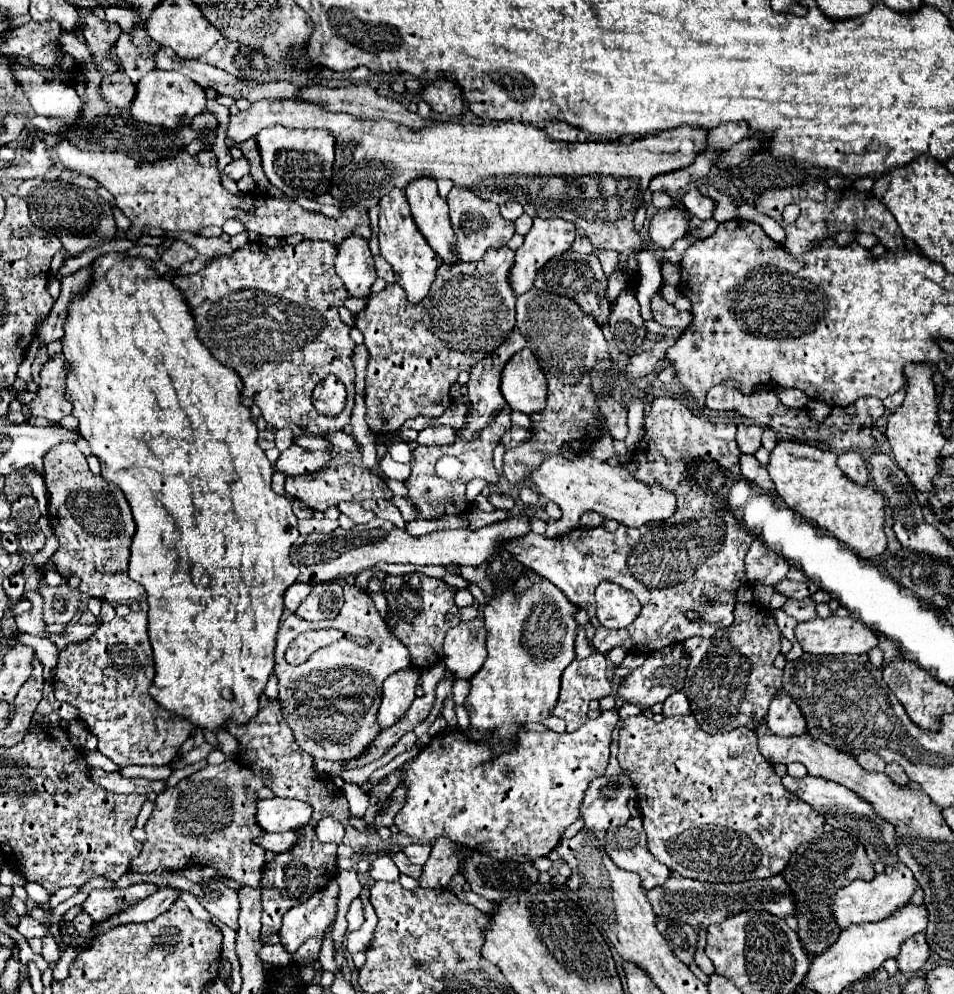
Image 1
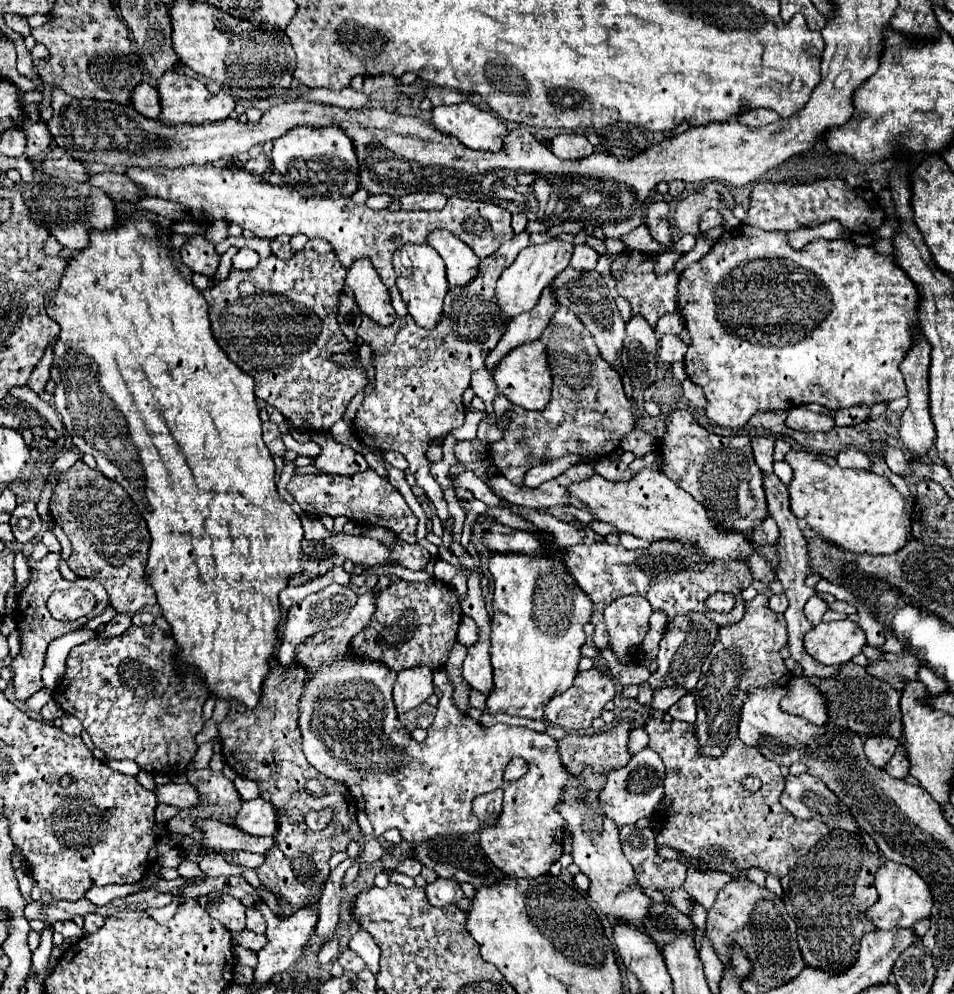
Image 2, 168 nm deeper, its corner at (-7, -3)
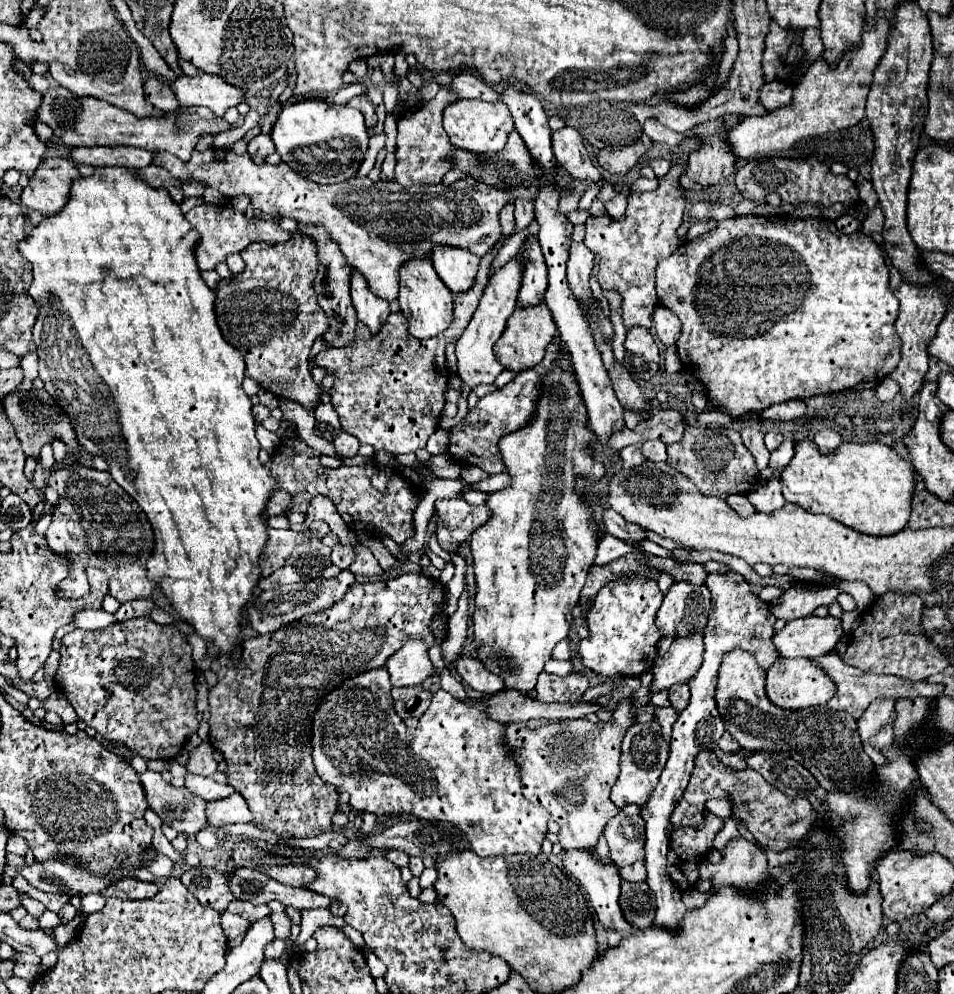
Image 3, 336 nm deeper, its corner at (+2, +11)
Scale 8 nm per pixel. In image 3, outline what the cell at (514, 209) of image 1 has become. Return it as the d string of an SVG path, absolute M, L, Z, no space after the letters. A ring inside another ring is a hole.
M510 202L510 206L506 206L504 210L502 210L502 214L500 214L500 222L502 222L502 234L506 236L506 238L510 238L512 234L514 234L514 206L512 206L512 202Z

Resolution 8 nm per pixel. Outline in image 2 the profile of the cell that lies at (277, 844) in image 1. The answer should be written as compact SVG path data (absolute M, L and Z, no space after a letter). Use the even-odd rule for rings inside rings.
M199 820L199 828L207 832L207 840L203 840L205 850L227 852L227 850L243 850L255 854L267 854L275 848L275 840L271 836L251 836L235 826L219 824L219 820Z

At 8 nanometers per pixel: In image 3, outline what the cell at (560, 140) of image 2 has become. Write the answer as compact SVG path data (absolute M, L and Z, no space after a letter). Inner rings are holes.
M560 128L552 134L552 148L558 160L558 166L564 168L572 180L590 180L596 182L602 178L602 168L596 168L590 160L582 136L574 128Z

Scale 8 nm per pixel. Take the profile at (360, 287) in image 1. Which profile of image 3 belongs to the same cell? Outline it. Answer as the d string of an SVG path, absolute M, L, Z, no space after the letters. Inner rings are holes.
M354 270L354 276L352 276L352 302L354 302L354 308L356 308L358 320L372 334L378 334L378 330L382 328L382 324L386 322L386 318L390 314L390 304L382 302L374 294L370 294L362 274L358 274L356 270Z

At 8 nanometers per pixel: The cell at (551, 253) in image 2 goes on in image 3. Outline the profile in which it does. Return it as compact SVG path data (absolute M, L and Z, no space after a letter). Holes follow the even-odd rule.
M520 256L512 258L504 268L496 270L496 274L492 276L490 284L486 286L482 298L480 298L480 306L474 312L468 328L464 330L464 334L458 338L456 342L456 356L458 356L458 376L462 380L464 386L474 388L478 384L494 384L496 376L504 370L502 364L496 360L494 354L494 344L496 340L502 336L504 328L506 328L506 320L510 318L510 314L516 308L516 296L518 296L518 286L522 280L522 266L520 266Z

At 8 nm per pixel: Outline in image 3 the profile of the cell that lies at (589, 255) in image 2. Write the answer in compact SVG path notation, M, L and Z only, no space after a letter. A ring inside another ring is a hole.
M572 244L568 260L568 282L570 290L584 304L584 308L592 304L592 290L590 290L592 266L594 266L594 254L584 244Z

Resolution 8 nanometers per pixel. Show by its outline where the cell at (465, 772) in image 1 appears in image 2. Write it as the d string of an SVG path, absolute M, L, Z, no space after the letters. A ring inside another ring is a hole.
M365 592L359 596L357 604L353 606L349 618L331 630L323 630L325 636L333 638L327 642L319 642L315 646L315 652L307 652L307 660L303 660L303 644L295 648L295 660L303 666L307 674L307 682L303 684L303 694L299 701L300 716L298 720L301 730L302 750L307 760L317 766L325 776L343 782L345 786L361 786L365 796L365 812L369 814L369 820L375 828L375 836L381 836L389 828L397 828L405 842L421 844L425 840L437 838L447 832L463 834L463 832L481 832L483 836L483 850L487 852L489 860L499 866L507 876L515 878L537 878L549 872L549 866L559 860L563 854L563 832L565 832L565 820L557 812L557 804L563 802L567 784L575 780L575 774L571 774L561 758L559 758L559 742L551 738L545 732L535 732L523 726L507 726L507 724L495 724L491 728L481 726L479 722L471 720L467 714L459 712L455 704L451 702L451 683L449 682L445 668L434 670L433 682L441 690L442 696L438 702L435 713L435 724L427 730L425 742L415 742L403 724L397 720L397 712L393 706L391 690L393 682L397 678L397 672L391 670L385 662L379 660L361 660L359 656L335 656L337 652L331 650L331 644L349 644L351 638L357 632L363 632L367 624L371 622L375 614L375 594ZM515 756L525 758L529 764L529 772L517 780L517 782L503 782L503 770L507 762ZM497 788L503 788L505 800L503 810L499 818L487 826L481 828L477 822L477 816L471 810L471 802L475 796L493 792Z

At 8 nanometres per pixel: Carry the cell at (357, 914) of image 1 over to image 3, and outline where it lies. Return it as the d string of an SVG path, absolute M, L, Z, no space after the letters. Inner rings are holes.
M364 950L364 954L366 954L368 966L370 966L370 970L372 970L372 976L374 976L374 978L384 978L384 974L386 974L386 964L384 964L382 960L378 960L378 956L372 954L372 952L366 952L366 950Z

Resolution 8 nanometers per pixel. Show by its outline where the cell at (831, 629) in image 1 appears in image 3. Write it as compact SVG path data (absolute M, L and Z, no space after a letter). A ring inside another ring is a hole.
M814 614L798 618L798 620L790 620L786 622L786 626L782 630L776 630L772 636L772 642L776 646L776 652L782 658L818 658L828 654L836 642L842 636L842 624L838 618L826 616L826 618L818 618Z

